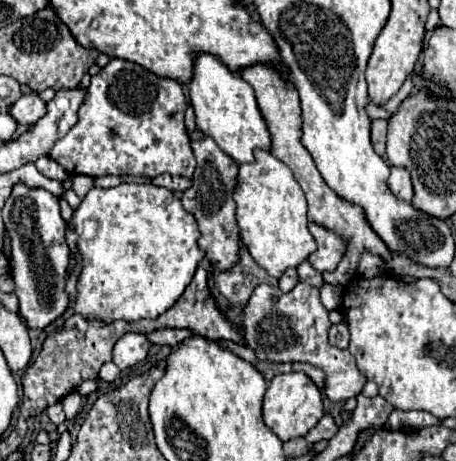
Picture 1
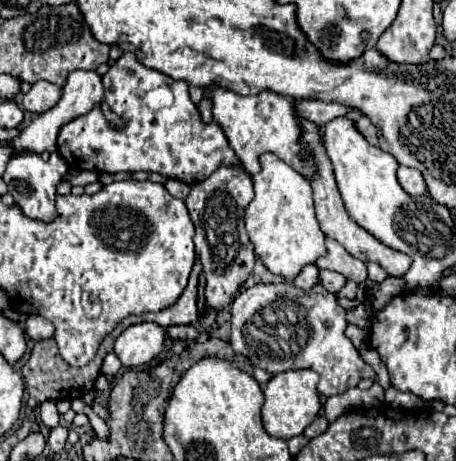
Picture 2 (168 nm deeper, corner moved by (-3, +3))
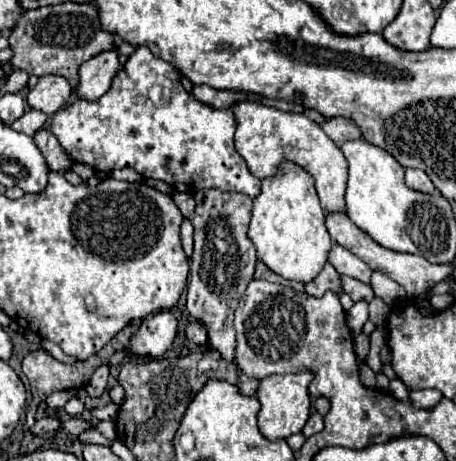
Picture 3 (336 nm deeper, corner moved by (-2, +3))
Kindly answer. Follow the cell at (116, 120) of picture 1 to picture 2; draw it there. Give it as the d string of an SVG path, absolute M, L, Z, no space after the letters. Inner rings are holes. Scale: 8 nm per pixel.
M124 52L104 76L104 104L112 108L116 116L124 120L124 126L114 128L104 118L100 106L88 114L66 122L58 132L58 152L70 168L92 170L92 172L158 172L166 178L180 180L188 186L202 182L214 170L224 166L242 166L234 150L228 144L226 134L216 122L204 124L196 104L188 96L188 82L172 80L170 76L146 68L136 54ZM168 84L174 92L174 106L158 112L144 104L144 94L150 88Z

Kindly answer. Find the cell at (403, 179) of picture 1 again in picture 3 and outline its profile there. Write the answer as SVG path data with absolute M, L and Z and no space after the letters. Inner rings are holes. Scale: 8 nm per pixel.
M407 168L407 170L405 170L405 184L407 184L411 190L417 190L417 192L425 192L425 194L433 194L433 192L435 192L433 182L429 180L429 176L427 176L423 170Z

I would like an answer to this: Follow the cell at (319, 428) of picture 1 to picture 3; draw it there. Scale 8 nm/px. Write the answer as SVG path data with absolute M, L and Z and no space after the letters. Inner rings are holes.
M313 412L313 414L309 416L309 420L307 420L305 428L303 428L303 434L309 438L309 436L313 436L313 434L321 432L321 430L323 430L323 416L321 416L319 412Z

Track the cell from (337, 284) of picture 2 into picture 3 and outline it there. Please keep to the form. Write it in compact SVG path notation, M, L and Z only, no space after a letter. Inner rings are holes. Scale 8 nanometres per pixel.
M341 276L341 290L347 292L353 300L371 300L375 296L369 284L363 284L349 276Z

